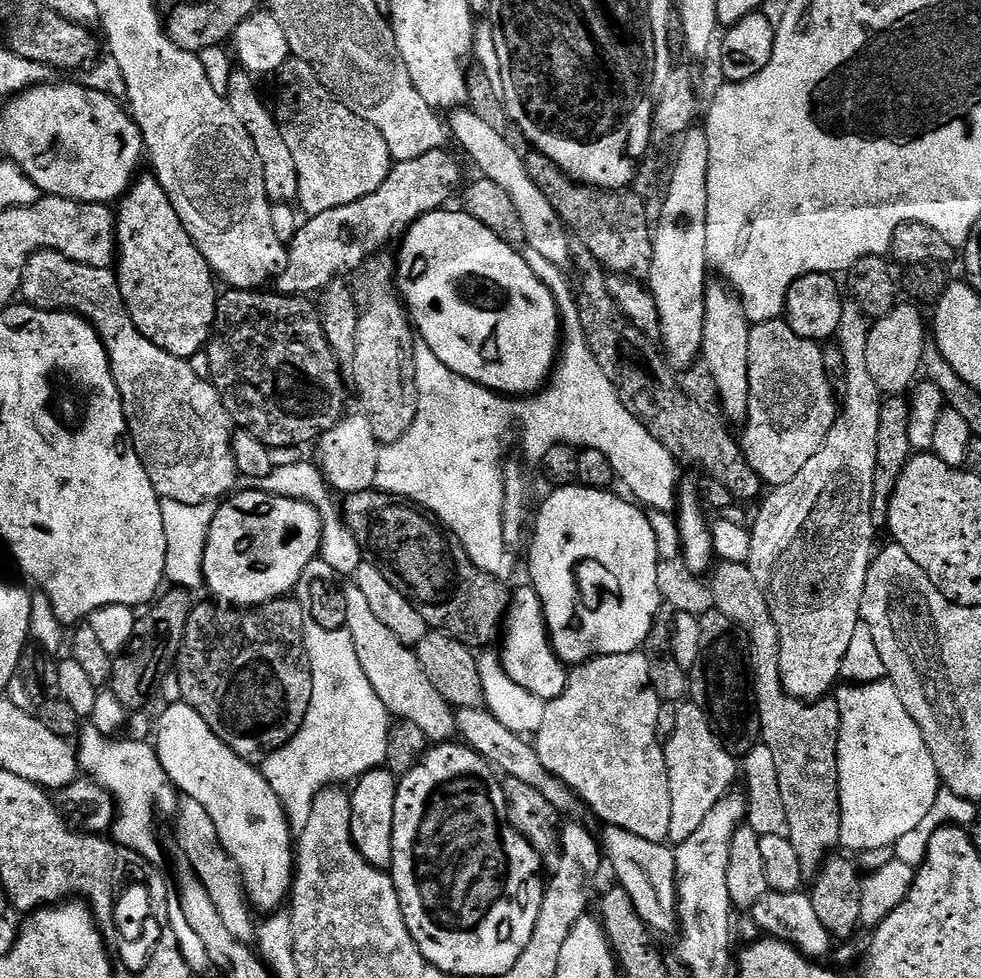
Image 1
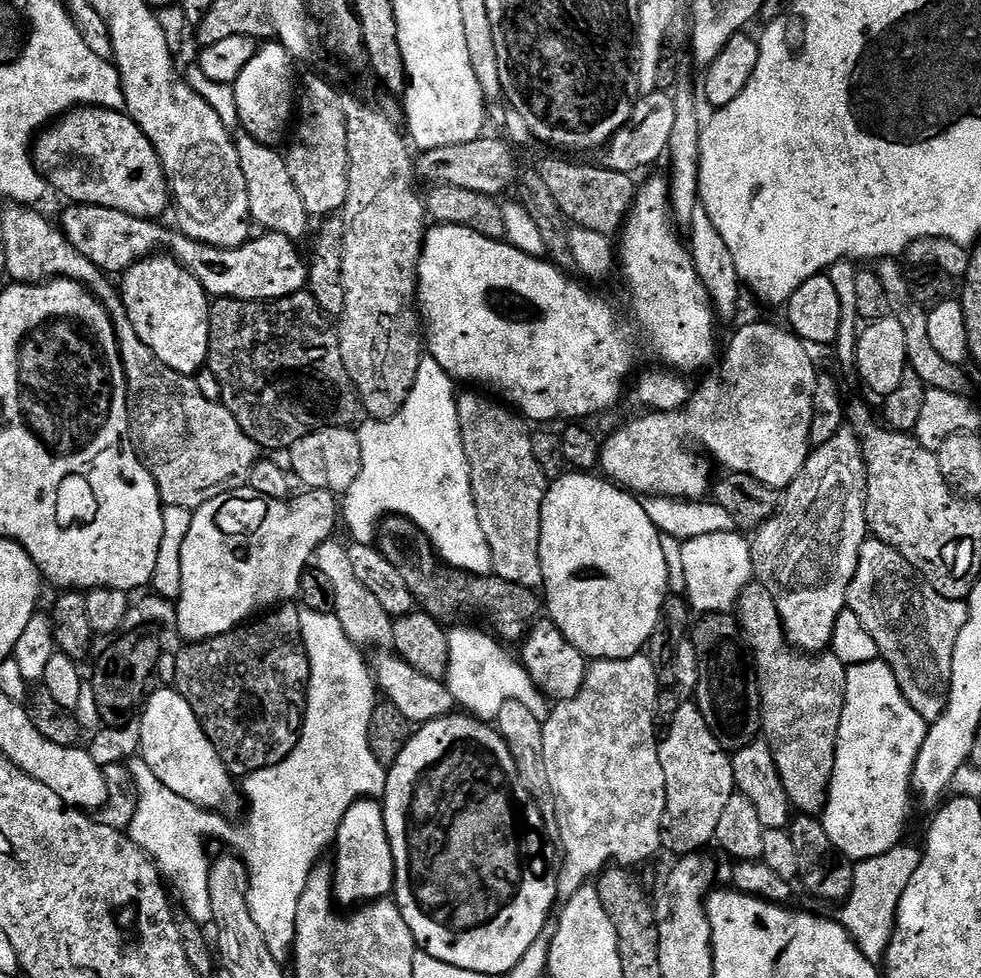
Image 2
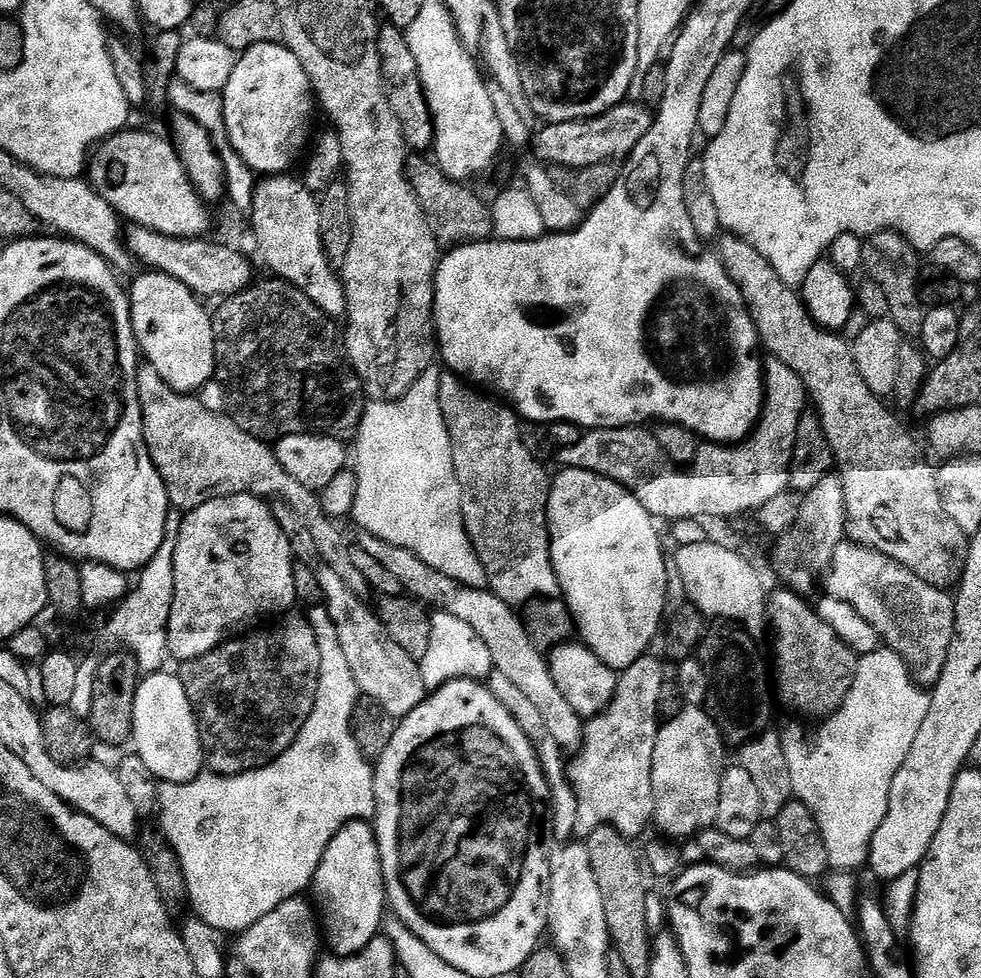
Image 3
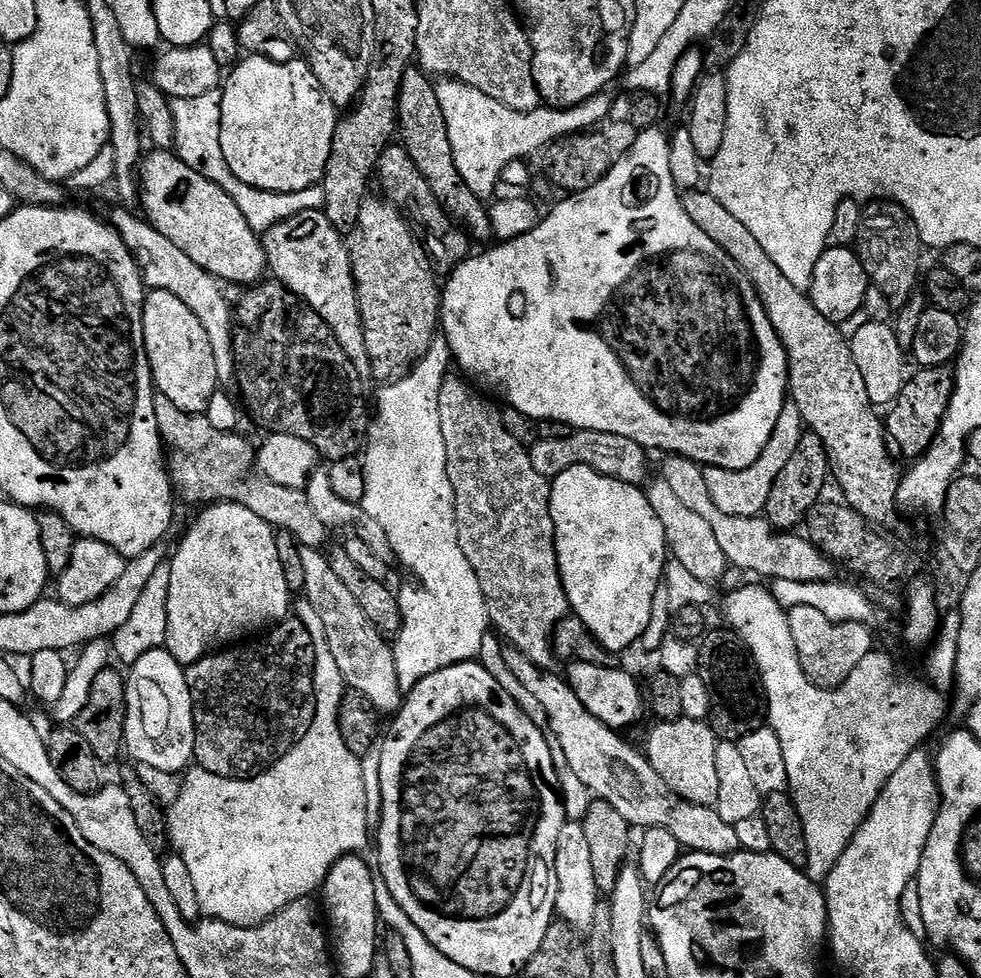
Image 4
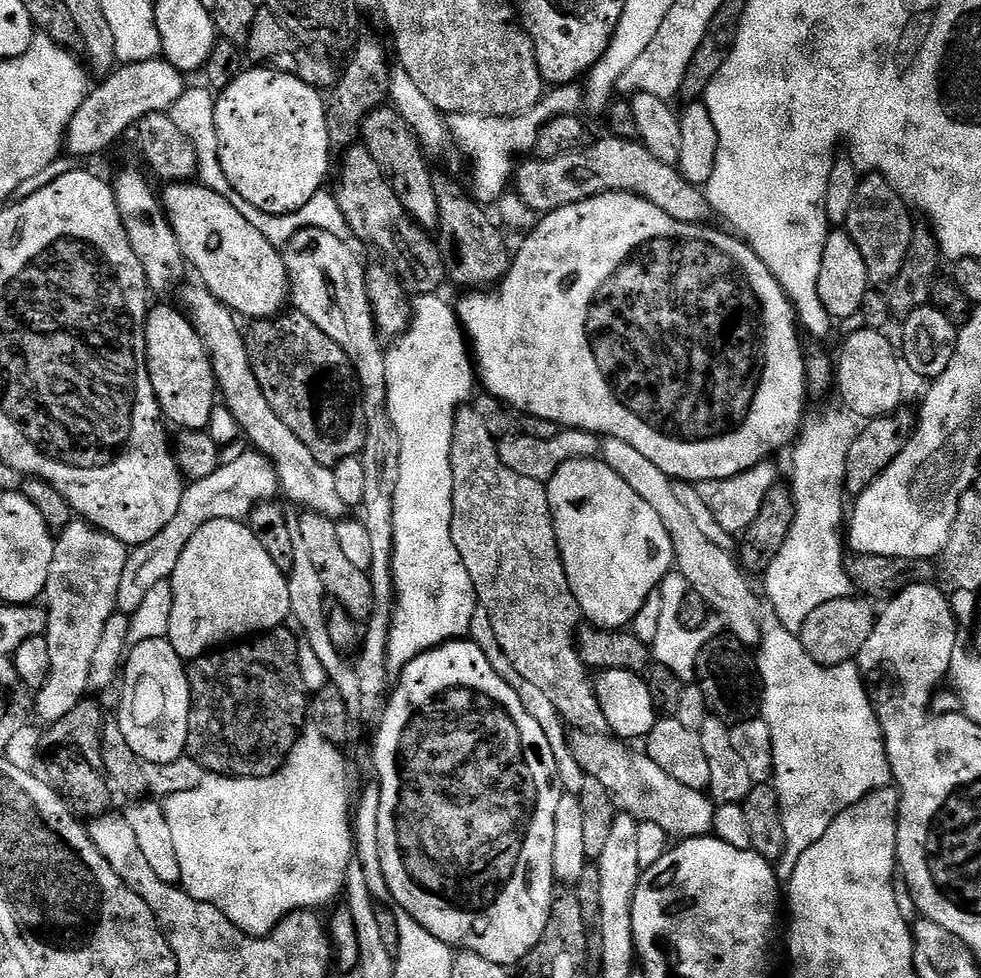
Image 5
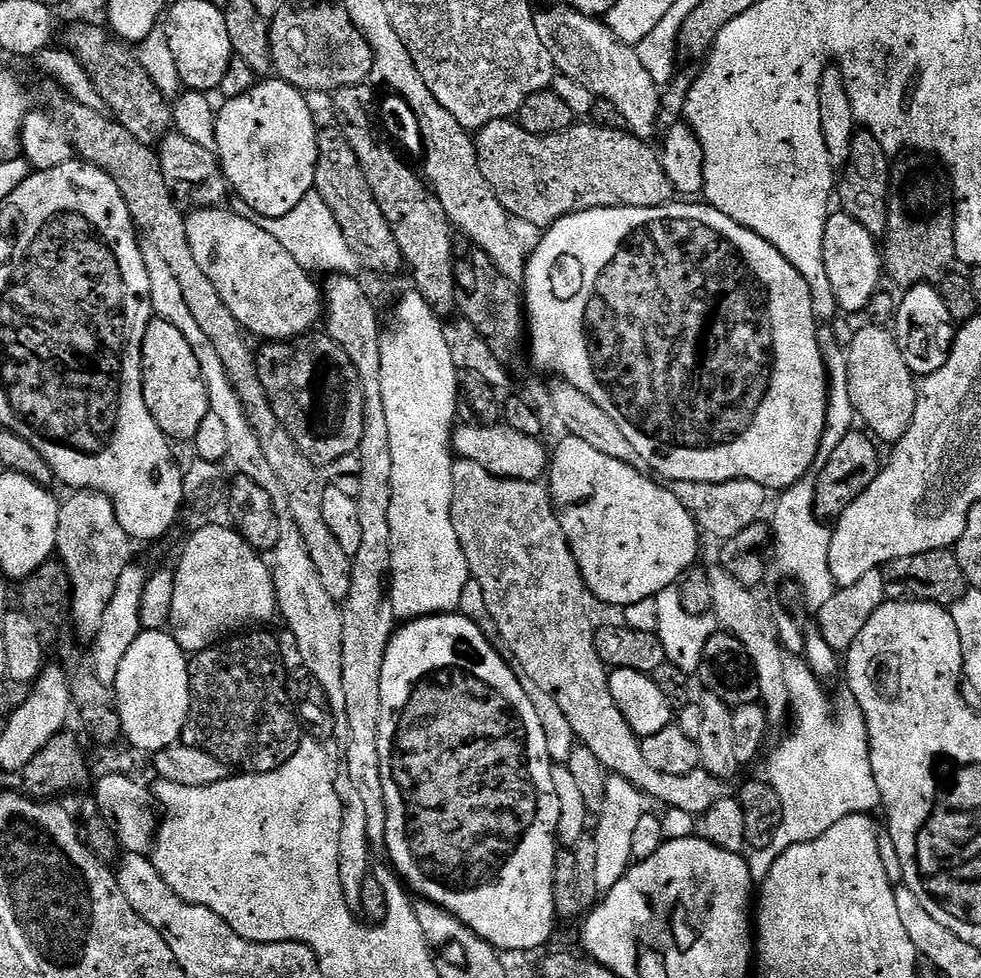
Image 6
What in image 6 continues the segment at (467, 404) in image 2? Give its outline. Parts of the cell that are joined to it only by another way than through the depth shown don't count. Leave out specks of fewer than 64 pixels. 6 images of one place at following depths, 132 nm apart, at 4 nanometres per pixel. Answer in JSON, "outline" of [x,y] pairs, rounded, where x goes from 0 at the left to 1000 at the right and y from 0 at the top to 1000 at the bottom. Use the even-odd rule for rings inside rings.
{"outline":[[[466,469],[461,476],[463,546],[467,546],[471,566],[475,566],[480,592],[491,599],[495,624],[499,624],[499,632],[504,632],[504,640],[508,640],[508,648],[512,648],[516,656],[517,670],[533,691],[541,693],[550,704],[561,710],[561,714],[565,714],[565,718],[569,718],[573,730],[577,730],[585,745],[588,758],[602,767],[623,792],[638,796],[638,800],[656,811],[662,819],[670,818],[677,826],[699,828],[699,832],[717,835],[718,830],[728,824],[728,820],[739,817],[739,803],[715,784],[695,793],[675,791],[675,787],[667,787],[667,783],[661,782],[659,775],[654,775],[653,754],[642,746],[638,734],[634,734],[634,726],[630,726],[622,710],[621,684],[616,682],[614,673],[610,673],[608,642],[599,627],[599,600],[595,598],[577,546],[573,546],[560,500],[550,497],[544,491],[517,491],[505,487],[491,481],[487,472]]]}

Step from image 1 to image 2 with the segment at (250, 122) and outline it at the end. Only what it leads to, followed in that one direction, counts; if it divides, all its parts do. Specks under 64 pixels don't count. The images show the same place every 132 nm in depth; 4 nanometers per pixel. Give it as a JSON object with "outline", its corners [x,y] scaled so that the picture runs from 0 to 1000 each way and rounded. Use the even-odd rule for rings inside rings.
{"outline":[[[246,134],[240,140],[243,162],[247,166],[247,178],[251,178],[251,194],[255,198],[255,219],[266,234],[273,237],[282,237],[295,241],[298,245],[306,247],[314,237],[316,220],[312,209],[304,196],[293,172],[288,158],[281,156],[282,152],[276,147],[263,145],[253,135]]]}

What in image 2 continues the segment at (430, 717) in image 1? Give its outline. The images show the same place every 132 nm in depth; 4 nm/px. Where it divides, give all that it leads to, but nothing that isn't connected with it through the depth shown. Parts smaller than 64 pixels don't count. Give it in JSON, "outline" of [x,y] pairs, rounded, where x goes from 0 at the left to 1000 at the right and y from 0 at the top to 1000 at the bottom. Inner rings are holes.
{"outline":[[[339,550],[331,556],[327,556],[320,570],[320,580],[336,590],[336,595],[340,599],[340,616],[343,617],[340,628],[345,632],[345,636],[349,636],[349,644],[353,644],[357,656],[361,656],[371,665],[383,663],[386,658],[399,660],[401,630],[393,628],[393,624],[389,624],[385,611],[381,611],[381,607],[377,607],[377,603],[373,603],[373,599],[369,597],[365,587],[361,587],[361,579],[357,576],[355,560],[347,557],[345,552]]]}

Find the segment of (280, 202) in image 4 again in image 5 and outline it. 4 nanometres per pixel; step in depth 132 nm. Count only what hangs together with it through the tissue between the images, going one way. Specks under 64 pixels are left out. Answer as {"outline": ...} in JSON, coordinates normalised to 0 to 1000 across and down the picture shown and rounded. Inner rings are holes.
{"outline":[[[205,88],[205,90],[189,89],[186,100],[181,100],[181,104],[177,104],[173,117],[177,121],[178,127],[186,132],[186,137],[190,137],[190,141],[194,141],[194,145],[202,157],[203,187],[209,188],[211,192],[222,198],[226,198],[226,202],[230,202],[238,209],[251,223],[251,227],[255,227],[255,231],[264,235],[274,247],[282,252],[293,252],[300,243],[300,239],[304,239],[304,235],[309,233],[327,233],[332,235],[332,239],[340,239],[340,243],[349,243],[350,245],[355,245],[359,241],[357,231],[337,195],[328,194],[324,198],[320,198],[320,202],[316,202],[316,207],[312,207],[312,211],[308,211],[308,215],[300,215],[291,221],[280,221],[263,215],[263,211],[255,211],[255,207],[251,207],[251,202],[247,202],[247,198],[243,198],[243,194],[239,194],[239,190],[234,190],[234,182],[230,182],[230,174],[226,174],[226,166],[222,162],[220,98],[217,91],[211,88]]]}

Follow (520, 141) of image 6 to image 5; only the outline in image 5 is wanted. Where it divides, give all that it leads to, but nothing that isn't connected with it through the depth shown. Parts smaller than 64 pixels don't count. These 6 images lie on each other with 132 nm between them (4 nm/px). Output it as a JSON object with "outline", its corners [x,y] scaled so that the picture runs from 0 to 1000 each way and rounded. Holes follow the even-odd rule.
{"outline":[[[623,137],[617,140],[609,147],[600,146],[564,164],[535,163],[525,173],[524,195],[547,219],[558,219],[573,211],[612,200],[615,196],[646,196],[691,227],[718,229],[727,224],[728,218],[719,193],[694,180],[690,169],[671,166],[671,162],[667,162],[667,157],[648,143],[634,143]]]}

